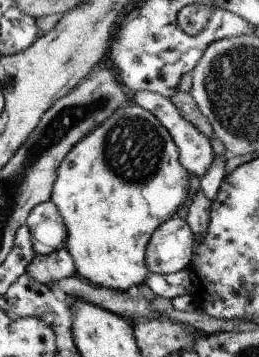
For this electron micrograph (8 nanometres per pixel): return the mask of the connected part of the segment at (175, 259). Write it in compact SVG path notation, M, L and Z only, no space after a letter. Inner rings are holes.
M174 215L160 224L146 246L149 273L166 275L189 267L194 254L194 232L186 220Z

